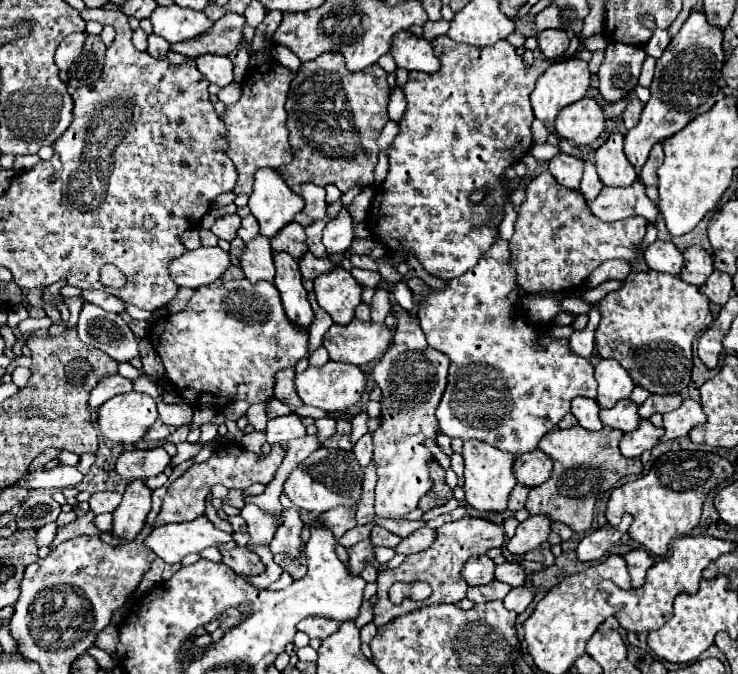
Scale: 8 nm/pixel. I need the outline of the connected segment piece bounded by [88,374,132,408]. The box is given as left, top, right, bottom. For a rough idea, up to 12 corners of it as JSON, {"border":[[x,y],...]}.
{"border":[[120,374],[104,376],[90,392],[90,406],[130,392],[132,382]]}

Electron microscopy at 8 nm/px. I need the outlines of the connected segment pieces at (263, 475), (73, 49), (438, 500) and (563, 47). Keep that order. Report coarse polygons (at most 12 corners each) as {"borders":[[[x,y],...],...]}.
{"borders":[[[220,446],[168,484],[154,526],[202,516],[214,484],[270,484],[286,452]],[[86,32],[70,34],[56,50],[56,64],[68,70],[82,52]],[[436,460],[430,462],[432,488],[428,502],[418,504],[424,512],[444,506],[452,498],[444,470]],[[566,32],[538,34],[538,48],[546,58],[562,56],[570,38]]]}

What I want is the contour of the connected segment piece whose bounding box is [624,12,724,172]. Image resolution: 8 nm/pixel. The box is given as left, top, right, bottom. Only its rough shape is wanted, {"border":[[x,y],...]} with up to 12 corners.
{"border":[[692,12],[656,60],[652,96],[624,136],[648,152],[714,106],[722,30]]}

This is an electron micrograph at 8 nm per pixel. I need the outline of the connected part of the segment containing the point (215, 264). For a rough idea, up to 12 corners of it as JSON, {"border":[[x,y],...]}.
{"border":[[200,246],[170,260],[178,286],[198,288],[230,266],[228,252]]}

